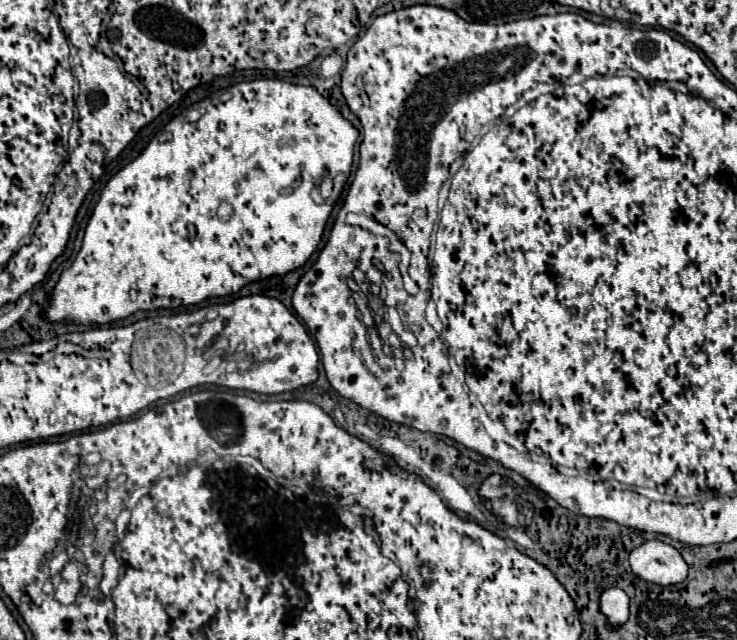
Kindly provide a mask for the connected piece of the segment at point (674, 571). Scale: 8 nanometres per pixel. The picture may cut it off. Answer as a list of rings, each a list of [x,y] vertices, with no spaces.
[[[645,540],[629,554],[631,570],[637,578],[659,586],[679,584],[687,578],[689,566],[671,544],[661,540]]]

